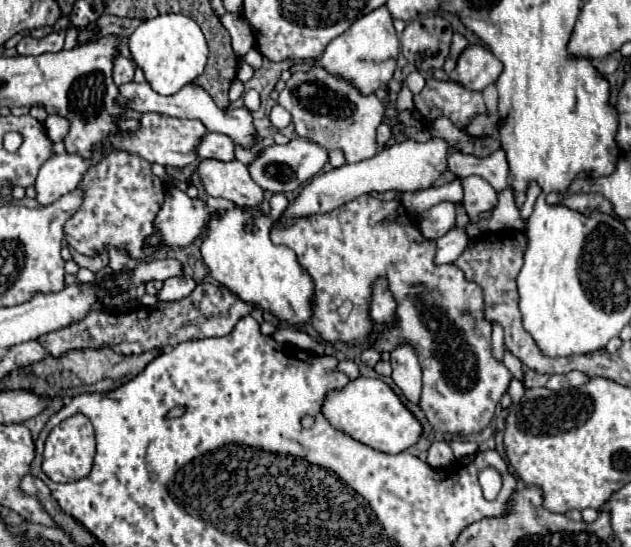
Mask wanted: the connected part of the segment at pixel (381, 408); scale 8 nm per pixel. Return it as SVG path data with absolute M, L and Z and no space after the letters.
M359 376L357 380L351 380L347 388L329 392L323 404L323 414L327 416L327 420L331 420L331 424L335 424L335 428L385 454L399 454L409 450L419 442L423 434L423 426L415 418L415 414L407 410L393 388L379 378Z

